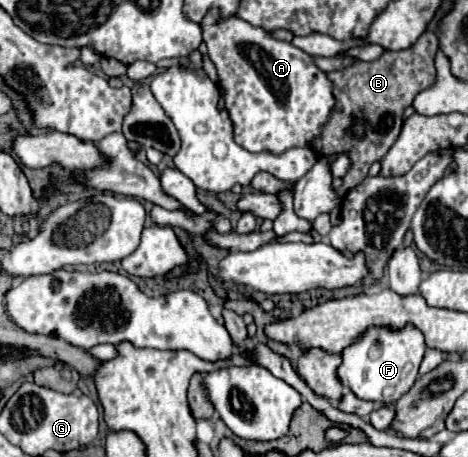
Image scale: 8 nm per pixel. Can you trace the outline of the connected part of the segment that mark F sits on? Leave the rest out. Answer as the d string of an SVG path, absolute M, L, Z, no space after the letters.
M412 324L406 328L392 330L386 326L368 328L350 348L342 350L342 364L338 366L338 380L342 386L354 392L360 400L382 400L394 404L404 392L412 388L418 378L418 366L426 352L426 342L422 332Z

